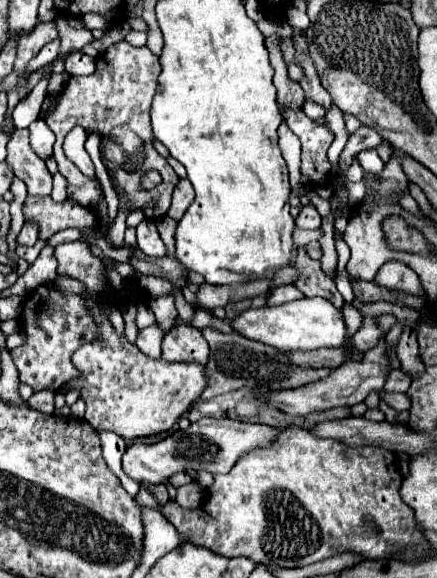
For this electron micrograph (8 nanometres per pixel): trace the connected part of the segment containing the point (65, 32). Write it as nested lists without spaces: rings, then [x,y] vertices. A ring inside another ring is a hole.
[[[60,16],[56,18],[56,26],[58,26],[58,34],[60,34],[60,40],[62,40],[62,46],[60,46],[60,56],[66,54],[68,50],[72,48],[84,48],[86,44],[94,42],[94,36],[90,30],[74,30],[68,26],[66,22],[66,16]]]

